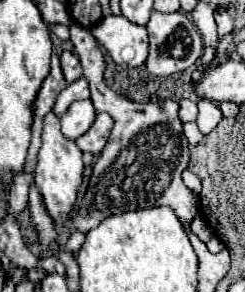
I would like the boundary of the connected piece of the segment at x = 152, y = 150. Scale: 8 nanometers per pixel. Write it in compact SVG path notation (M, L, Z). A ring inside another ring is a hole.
M72 23L70 41L84 67L84 77L90 83L90 99L96 111L106 111L114 117L114 129L104 151L94 163L94 173L90 177L88 191L84 199L78 201L72 213L78 217L72 217L70 223L76 229L86 231L96 227L102 219L116 213L168 205L176 211L182 225L190 225L200 215L200 209L196 205L198 197L182 183L182 171L188 167L190 151L188 139L184 137L184 123L178 115L180 103L176 99L162 99L162 105L152 101L136 103L118 95L116 91L104 85L106 65L102 59L102 49L96 43L92 31L88 27Z

